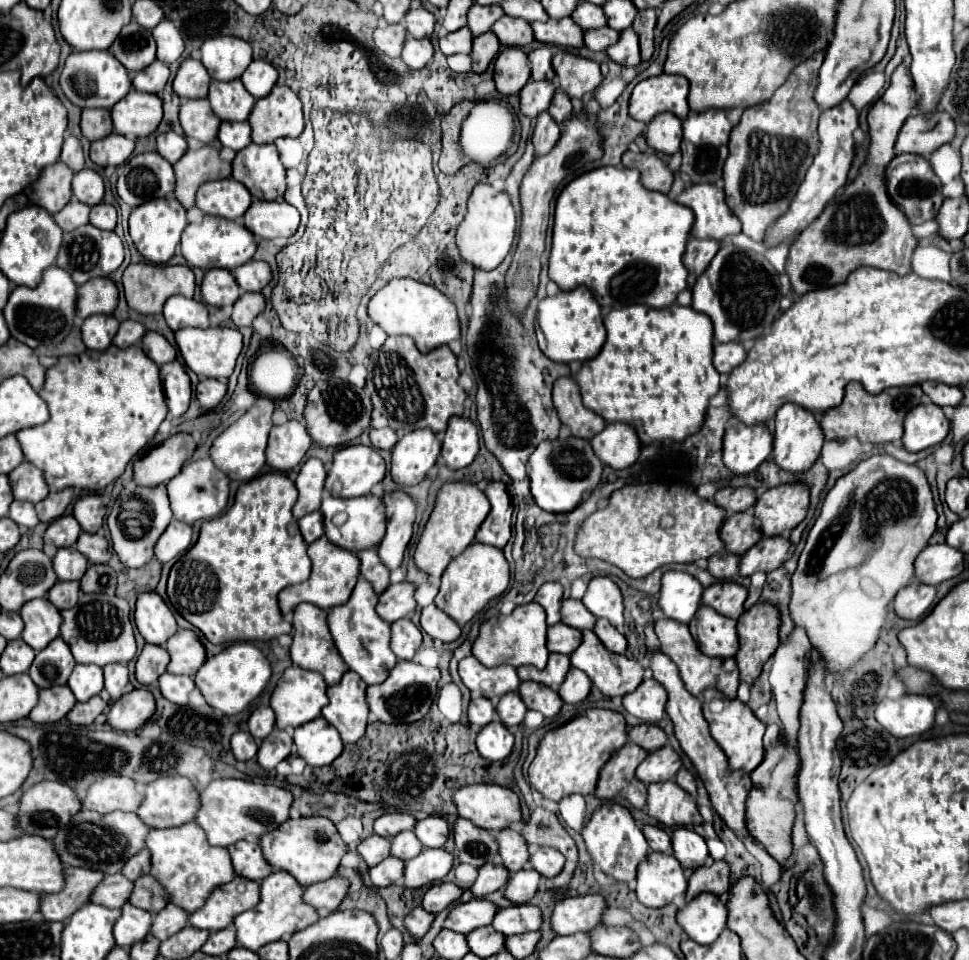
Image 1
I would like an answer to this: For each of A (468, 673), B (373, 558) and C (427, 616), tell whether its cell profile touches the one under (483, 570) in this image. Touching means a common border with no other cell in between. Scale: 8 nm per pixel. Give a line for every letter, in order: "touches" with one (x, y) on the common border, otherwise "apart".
A: apart
B: apart
C: touches (447, 614)

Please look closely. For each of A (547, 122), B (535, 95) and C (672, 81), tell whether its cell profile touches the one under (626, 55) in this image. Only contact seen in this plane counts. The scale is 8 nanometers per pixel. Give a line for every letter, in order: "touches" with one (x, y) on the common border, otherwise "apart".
A: apart
B: apart
C: apart

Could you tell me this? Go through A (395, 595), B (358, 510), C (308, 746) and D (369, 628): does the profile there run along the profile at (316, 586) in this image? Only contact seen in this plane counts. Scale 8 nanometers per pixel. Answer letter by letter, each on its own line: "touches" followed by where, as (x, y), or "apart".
A: apart
B: touches (338, 545)
C: apart
D: touches (347, 599)

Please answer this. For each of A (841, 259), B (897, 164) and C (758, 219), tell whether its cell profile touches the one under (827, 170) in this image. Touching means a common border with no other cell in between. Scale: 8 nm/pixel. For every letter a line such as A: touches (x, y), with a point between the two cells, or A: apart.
A: touches (813, 219)
B: apart
C: touches (801, 181)

